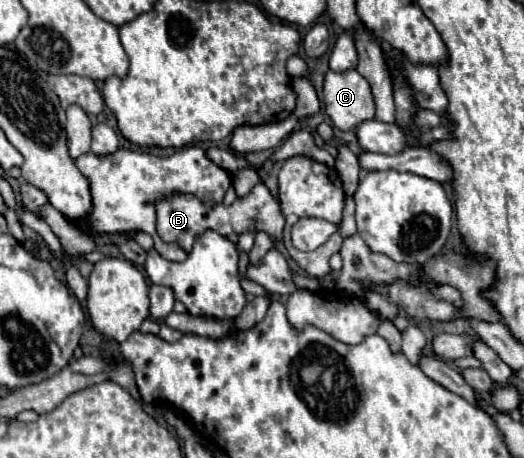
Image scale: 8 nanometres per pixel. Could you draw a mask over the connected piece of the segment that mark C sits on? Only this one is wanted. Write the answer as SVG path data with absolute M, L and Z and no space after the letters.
M356 71L326 73L324 109L340 131L356 129L358 123L374 117L374 99L370 83Z

